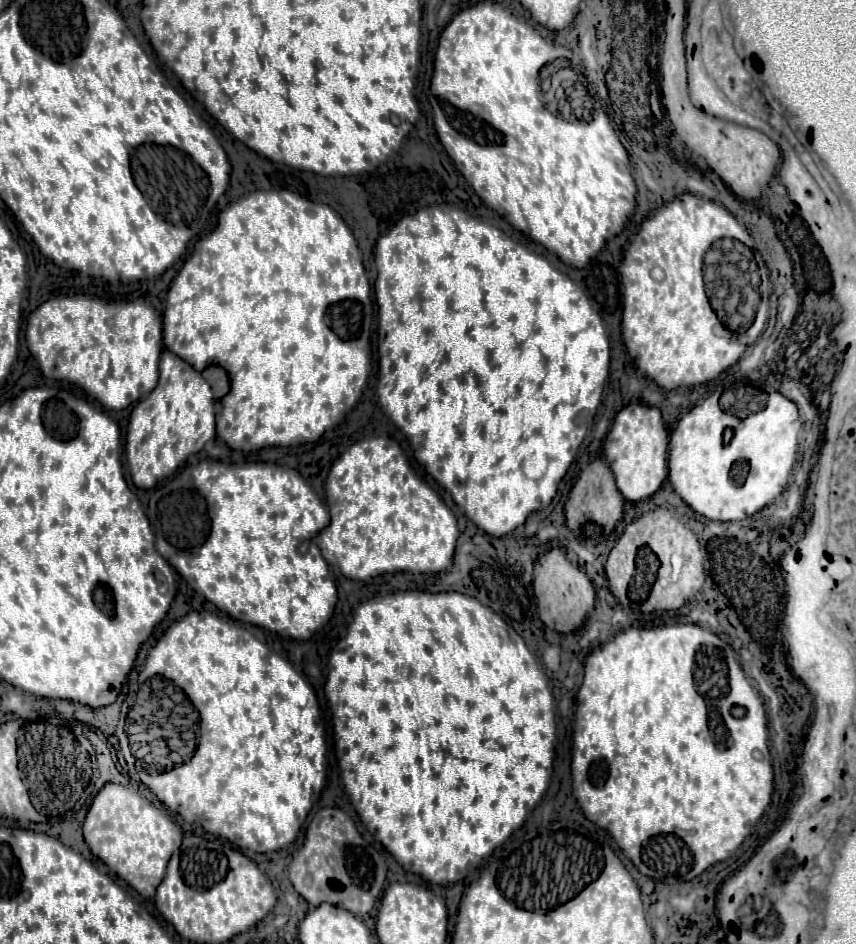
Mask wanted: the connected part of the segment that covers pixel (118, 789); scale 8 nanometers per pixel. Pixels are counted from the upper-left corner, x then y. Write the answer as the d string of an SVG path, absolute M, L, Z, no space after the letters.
M105 784L89 806L83 822L83 836L95 856L99 856L117 876L129 882L141 896L153 898L163 880L171 854L183 838L181 828L163 810L131 792L123 784Z

